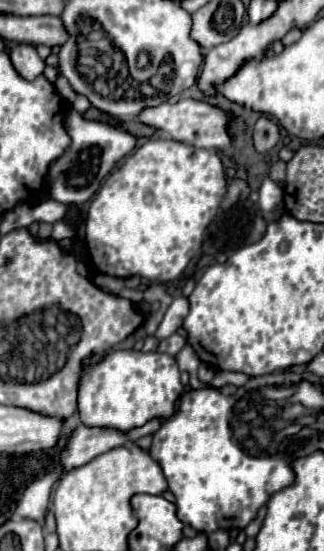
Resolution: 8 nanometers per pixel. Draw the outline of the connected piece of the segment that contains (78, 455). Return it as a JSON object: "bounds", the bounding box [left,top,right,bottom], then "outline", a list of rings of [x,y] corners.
{"bounds":[60,418,166,470],"outline":[[[152,418],[146,424],[136,426],[128,432],[120,432],[114,428],[98,428],[98,426],[94,426],[94,428],[78,426],[60,456],[64,470],[82,466],[82,464],[90,462],[94,456],[104,454],[116,446],[124,446],[128,442],[138,442],[142,436],[154,434],[164,422],[166,422],[166,418]]]}

